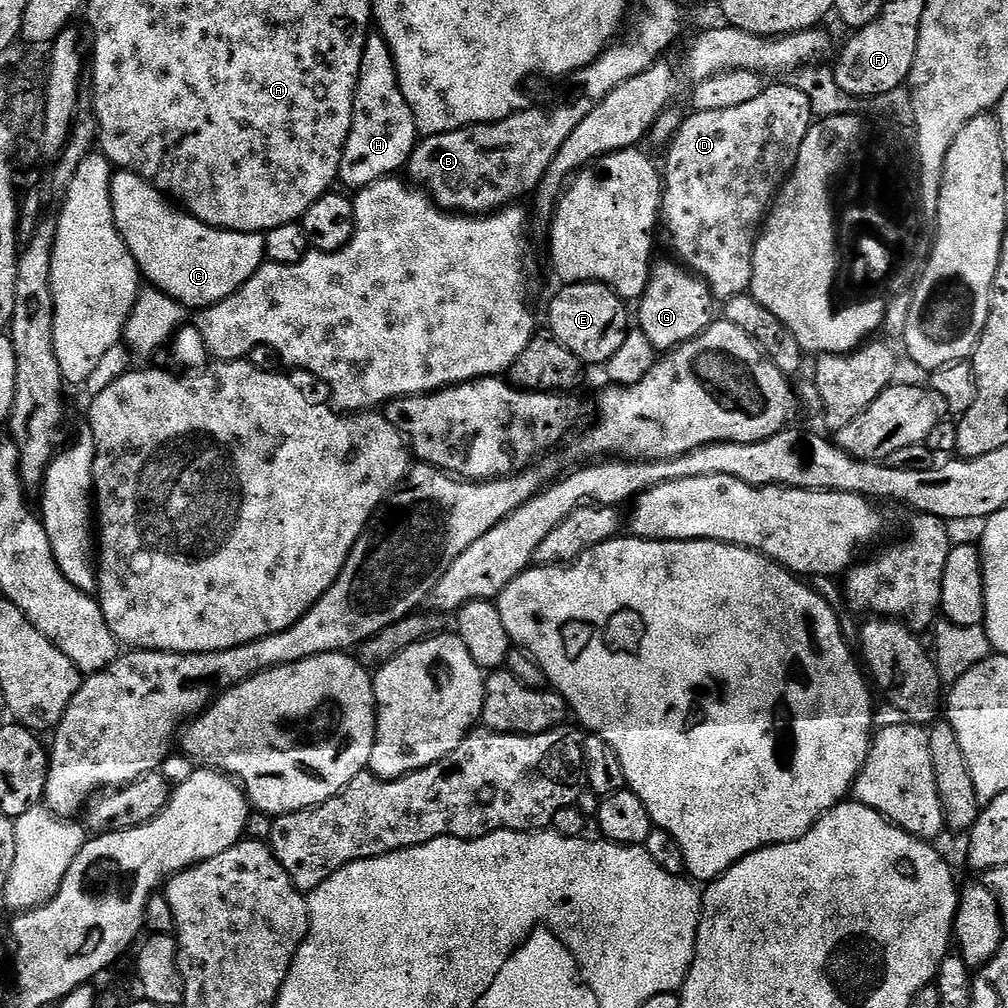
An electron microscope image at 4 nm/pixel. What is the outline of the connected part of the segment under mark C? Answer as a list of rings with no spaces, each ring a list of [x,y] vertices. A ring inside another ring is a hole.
[[[123,170],[113,171],[110,198],[114,206],[114,222],[118,226],[118,234],[126,242],[130,254],[134,254],[134,262],[140,267],[141,277],[147,283],[149,280],[152,283],[149,285],[155,291],[166,294],[185,310],[203,310],[212,304],[221,304],[265,263],[264,237],[261,233],[225,232],[222,228],[211,228],[201,220],[189,216],[138,174]]]

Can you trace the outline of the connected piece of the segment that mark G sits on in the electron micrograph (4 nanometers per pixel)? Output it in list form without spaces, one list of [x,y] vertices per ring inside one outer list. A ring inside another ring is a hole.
[[[657,259],[653,263],[648,285],[638,301],[640,309],[634,312],[635,323],[636,320],[640,323],[637,324],[638,330],[646,334],[646,339],[650,341],[650,346],[654,346],[657,354],[672,352],[678,346],[690,342],[690,338],[698,338],[702,330],[712,325],[712,307],[718,304],[703,276],[669,260]]]

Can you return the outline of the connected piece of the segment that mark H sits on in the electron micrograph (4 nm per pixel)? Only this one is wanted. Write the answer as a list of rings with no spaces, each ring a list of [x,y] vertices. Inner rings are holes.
[[[369,35],[362,50],[362,66],[354,94],[352,129],[342,154],[339,183],[359,190],[379,180],[387,180],[407,165],[418,143],[416,119],[400,89],[396,63],[383,36]]]

